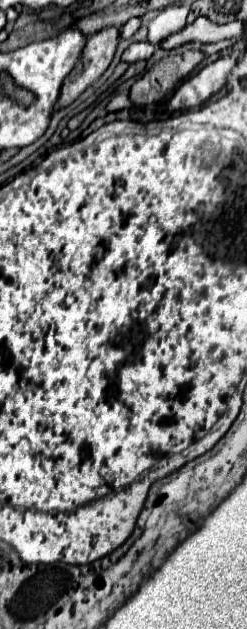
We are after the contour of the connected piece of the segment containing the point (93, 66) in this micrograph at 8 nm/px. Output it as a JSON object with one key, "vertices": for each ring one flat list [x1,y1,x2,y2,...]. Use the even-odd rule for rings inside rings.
{"vertices":[[105,28,89,36,89,44,85,46,85,60,73,68,73,72,65,78,61,88,61,104,57,108,69,106,75,98,79,98,99,76,109,68,113,54,119,46,119,28]]}

